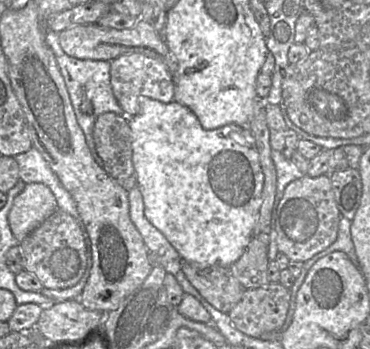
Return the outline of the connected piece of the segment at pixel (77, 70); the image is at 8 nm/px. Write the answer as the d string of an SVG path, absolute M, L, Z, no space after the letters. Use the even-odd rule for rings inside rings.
M48 30L45 41L47 45L52 49L60 73L64 79L73 110L77 122L84 132L86 143L91 151L94 160L100 166L103 166L103 161L99 157L93 137L93 130L96 118L102 113L114 112L119 115L124 115L124 111L118 104L111 87L110 81L110 61L105 60L90 60L90 59L78 59L67 55L59 43L58 33ZM84 99L88 99L93 105L92 114L84 114L80 110L81 102Z

